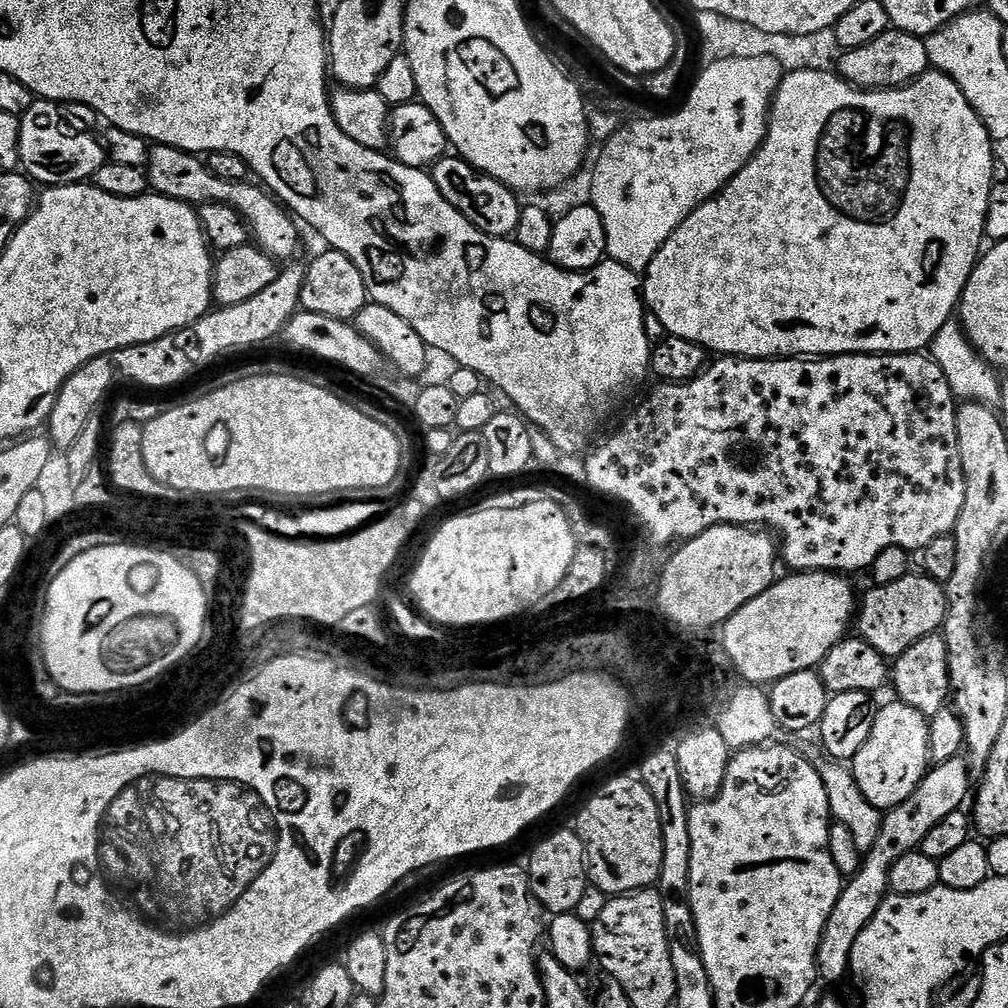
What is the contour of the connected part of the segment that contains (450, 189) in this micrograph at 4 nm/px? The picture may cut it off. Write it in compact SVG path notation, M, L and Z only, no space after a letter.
M455 154L445 155L444 159L432 165L430 169L432 181L438 186L442 198L472 223L485 236L511 237L518 226L522 200L517 193L502 182L476 171L471 164L461 160Z

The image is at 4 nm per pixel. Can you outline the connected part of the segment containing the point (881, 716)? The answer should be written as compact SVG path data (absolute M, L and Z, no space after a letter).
M898 698L873 715L870 738L866 738L866 746L862 746L850 762L858 790L862 790L870 806L881 810L896 808L914 794L930 767L928 722L929 717L914 710L914 706L906 706Z

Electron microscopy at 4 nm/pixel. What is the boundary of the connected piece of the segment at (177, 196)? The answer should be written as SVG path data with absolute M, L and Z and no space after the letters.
M165 144L155 145L148 153L148 183L151 191L158 196L165 196L183 204L199 206L202 204L228 204L240 213L248 225L255 243L263 248L273 260L291 261L300 248L300 232L297 221L291 212L259 183L222 182L208 169L207 163L199 155L183 152Z

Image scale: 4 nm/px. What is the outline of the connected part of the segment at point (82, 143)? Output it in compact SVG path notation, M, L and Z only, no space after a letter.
M37 99L30 110L20 117L20 162L23 171L37 185L59 186L62 184L82 184L91 181L98 169L106 162L106 149L103 139L88 129L88 124L80 116L75 116L71 107L54 100Z

